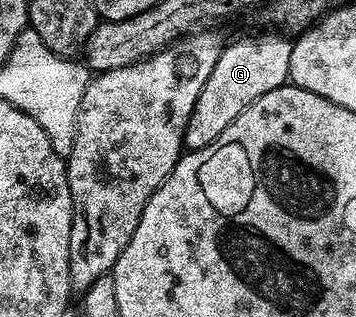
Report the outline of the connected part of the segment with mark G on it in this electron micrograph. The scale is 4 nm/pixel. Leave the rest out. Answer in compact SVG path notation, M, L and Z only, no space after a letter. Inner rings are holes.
M271 33L275 34L267 34L264 38L239 38L224 45L217 64L213 64L213 72L209 72L209 80L205 80L205 88L201 88L201 96L197 96L197 104L193 104L187 125L183 127L183 145L187 150L200 150L213 144L249 104L261 100L265 92L288 85L293 42L282 38L287 37L282 33Z

